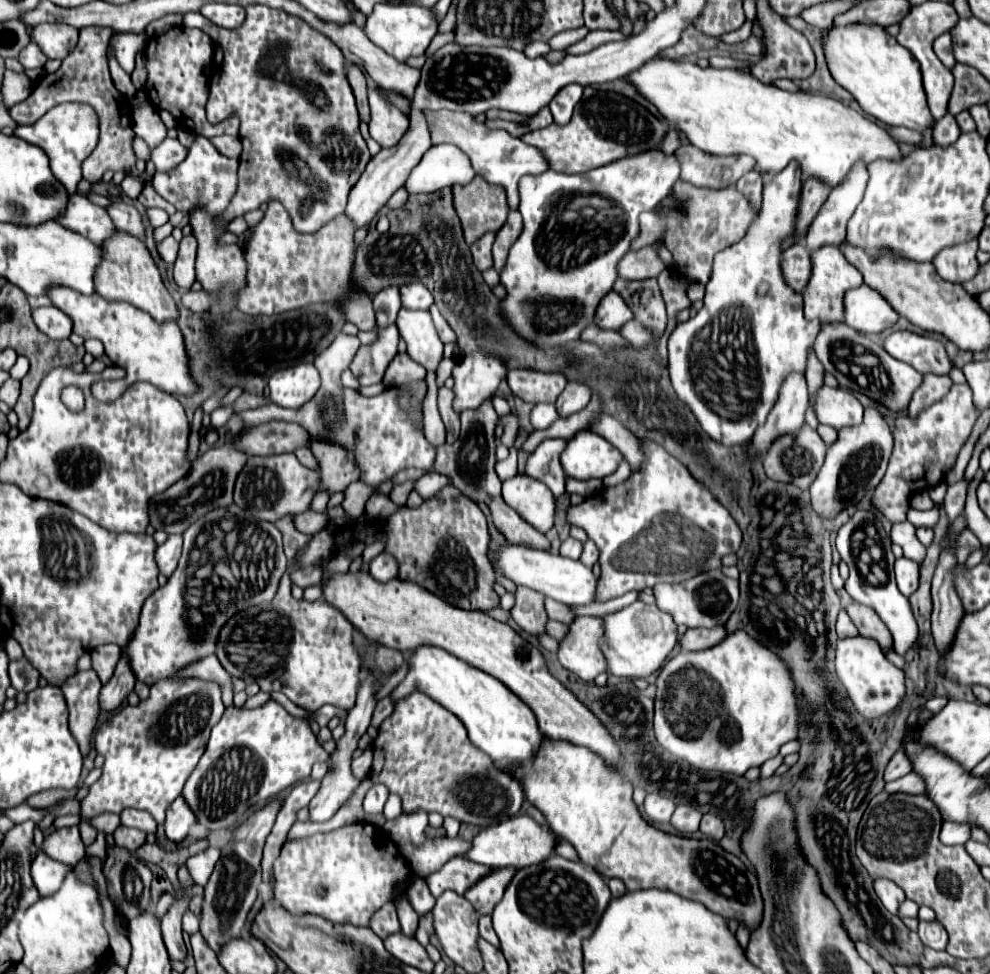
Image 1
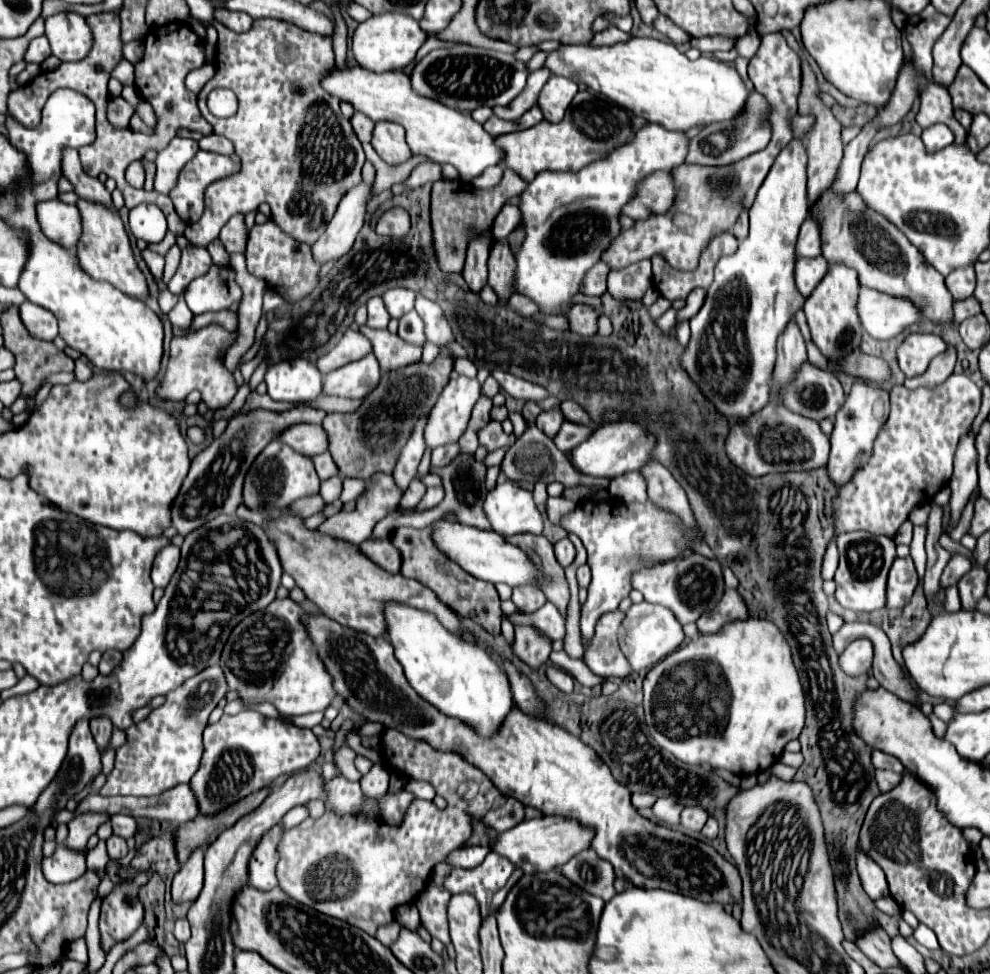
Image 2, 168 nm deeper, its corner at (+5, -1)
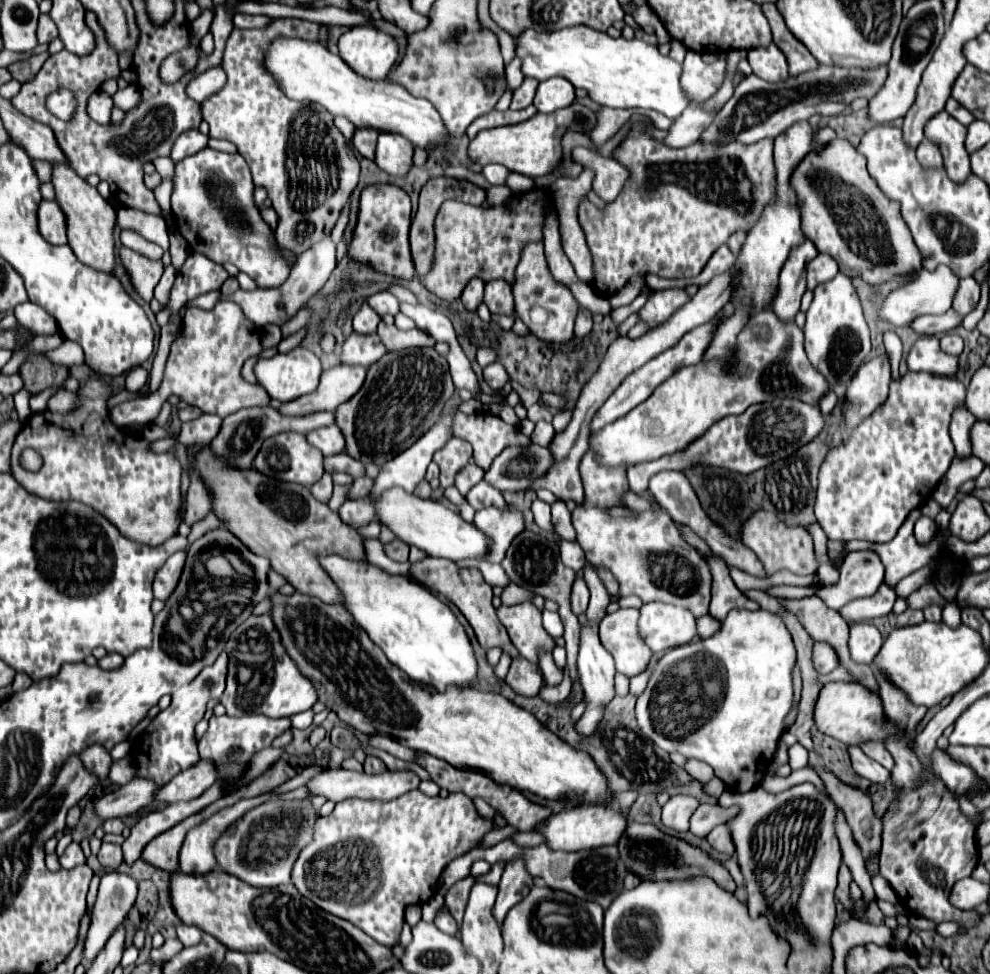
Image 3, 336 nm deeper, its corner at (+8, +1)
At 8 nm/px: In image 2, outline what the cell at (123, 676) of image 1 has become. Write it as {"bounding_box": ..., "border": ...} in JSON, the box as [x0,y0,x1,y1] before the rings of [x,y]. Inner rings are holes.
{"bounding_box":[90,718,112,752],"border":[[[94,718],[90,722],[90,730],[92,730],[92,736],[96,740],[96,746],[100,752],[106,750],[110,738],[112,738],[112,722],[108,718]]]}

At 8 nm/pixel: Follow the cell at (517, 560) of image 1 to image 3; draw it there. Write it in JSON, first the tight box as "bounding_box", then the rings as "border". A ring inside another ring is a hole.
{"bounding_box":[377,488,491,562],"border":[[[391,488],[381,494],[377,502],[377,518],[403,542],[421,548],[429,556],[447,558],[453,562],[459,560],[477,560],[489,552],[491,540],[475,524],[465,522],[455,510],[447,508],[441,502],[423,500],[413,494],[405,494],[401,488]]]}

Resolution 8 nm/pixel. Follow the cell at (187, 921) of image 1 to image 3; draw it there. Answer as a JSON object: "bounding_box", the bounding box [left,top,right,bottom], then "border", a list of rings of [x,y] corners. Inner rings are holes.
{"bounding_box":[177,924,201,946],"border":[[[177,924],[177,938],[183,942],[183,946],[193,946],[197,940],[201,940],[201,930],[197,926],[187,926],[187,924]]]}

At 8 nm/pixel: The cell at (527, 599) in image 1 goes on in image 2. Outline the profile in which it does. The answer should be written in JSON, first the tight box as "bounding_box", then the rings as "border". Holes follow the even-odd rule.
{"bounding_box":[514,626,552,668],"border":[[[518,626],[514,640],[514,654],[530,668],[542,668],[548,664],[552,652],[552,640],[532,626]]]}

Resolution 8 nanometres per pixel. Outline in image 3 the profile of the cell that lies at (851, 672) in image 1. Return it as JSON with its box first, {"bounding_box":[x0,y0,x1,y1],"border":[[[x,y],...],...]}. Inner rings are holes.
{"bounding_box":[849,624,883,664],"border":[[[855,624],[849,634],[849,654],[857,664],[871,664],[883,646],[883,636],[873,624]]]}

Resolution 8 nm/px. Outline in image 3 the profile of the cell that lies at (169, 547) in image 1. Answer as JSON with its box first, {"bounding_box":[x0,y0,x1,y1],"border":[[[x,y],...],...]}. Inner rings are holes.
{"bounding_box":[153,552,185,602],"border":[[[175,552],[157,570],[155,580],[153,580],[153,594],[155,594],[155,598],[165,602],[165,596],[169,596],[169,592],[173,592],[173,584],[177,584],[177,576],[181,576],[183,564],[185,564],[185,552]]]}

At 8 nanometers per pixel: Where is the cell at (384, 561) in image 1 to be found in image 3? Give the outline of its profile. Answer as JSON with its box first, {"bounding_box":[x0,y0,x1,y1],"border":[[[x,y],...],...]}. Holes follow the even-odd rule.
{"bounding_box":[383,538,409,562],"border":[[[395,538],[393,542],[385,544],[383,548],[385,548],[385,554],[387,554],[391,560],[395,560],[395,562],[407,562],[409,546],[407,546],[405,542],[401,542],[401,540],[397,540],[397,538]]]}

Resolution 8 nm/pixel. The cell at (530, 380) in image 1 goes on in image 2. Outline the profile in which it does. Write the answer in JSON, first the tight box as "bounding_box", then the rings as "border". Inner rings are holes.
{"bounding_box":[490,370,548,402],"border":[[[492,370],[490,374],[496,378],[496,382],[502,386],[502,390],[506,390],[512,398],[524,398],[524,400],[536,402],[536,400],[542,400],[542,398],[548,396],[548,392],[544,388],[540,388],[540,386],[536,386],[532,382],[526,382],[522,378],[516,378],[516,376],[508,374],[508,372]]]}

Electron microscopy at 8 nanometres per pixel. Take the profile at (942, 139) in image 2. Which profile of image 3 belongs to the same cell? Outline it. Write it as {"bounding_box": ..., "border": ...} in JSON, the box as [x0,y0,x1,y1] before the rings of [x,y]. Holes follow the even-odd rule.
{"bounding_box":[917,138,943,166],"border":[[[925,138],[919,148],[917,148],[917,158],[921,160],[921,164],[927,164],[927,166],[943,166],[943,156],[941,156],[941,150],[939,150],[939,144]]]}

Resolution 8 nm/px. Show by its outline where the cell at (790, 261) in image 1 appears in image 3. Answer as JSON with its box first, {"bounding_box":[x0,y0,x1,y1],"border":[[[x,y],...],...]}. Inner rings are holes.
{"bounding_box":[807,254,839,290],"border":[[[817,254],[809,264],[807,264],[807,290],[813,290],[817,284],[831,280],[839,272],[837,262],[831,256]]]}

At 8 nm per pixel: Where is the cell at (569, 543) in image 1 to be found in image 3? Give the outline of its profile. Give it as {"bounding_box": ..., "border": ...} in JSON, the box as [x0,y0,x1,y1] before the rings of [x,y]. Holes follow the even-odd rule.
{"bounding_box":[559,540,585,572],"border":[[[561,540],[559,544],[559,550],[561,550],[561,560],[567,568],[573,568],[575,572],[579,572],[585,564],[585,554],[581,552],[581,546],[577,542],[567,542],[567,540]]]}

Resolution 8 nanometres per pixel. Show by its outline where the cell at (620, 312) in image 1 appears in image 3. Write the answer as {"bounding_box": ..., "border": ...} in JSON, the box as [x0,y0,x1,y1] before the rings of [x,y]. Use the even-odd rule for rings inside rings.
{"bounding_box":[513,242,577,342],"border":[[[527,242],[521,260],[515,270],[515,284],[513,284],[513,296],[515,296],[515,310],[517,316],[529,326],[529,330],[539,336],[541,340],[549,342],[567,342],[571,340],[573,328],[575,328],[575,316],[577,316],[577,300],[571,298],[569,288],[555,282],[547,268],[547,260],[543,254],[543,242]]]}

